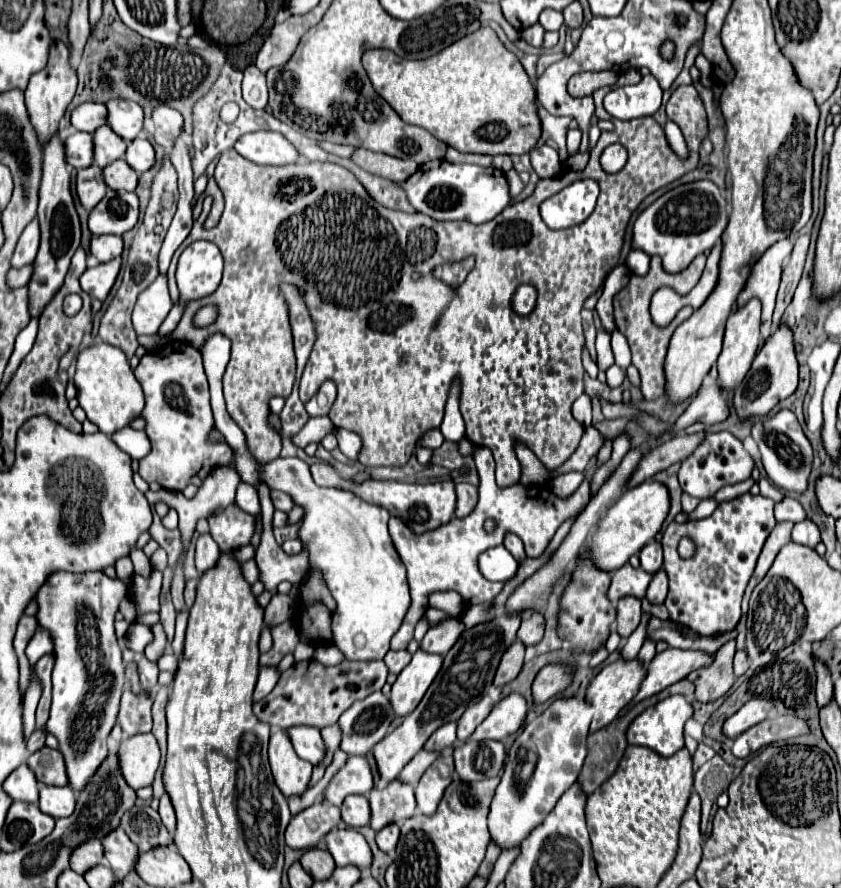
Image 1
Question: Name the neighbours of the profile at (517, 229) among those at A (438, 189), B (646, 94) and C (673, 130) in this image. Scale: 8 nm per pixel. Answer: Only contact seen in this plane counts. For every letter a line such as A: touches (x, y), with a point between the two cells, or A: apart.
A: touches (461, 220)
B: touches (616, 116)
C: touches (684, 139)

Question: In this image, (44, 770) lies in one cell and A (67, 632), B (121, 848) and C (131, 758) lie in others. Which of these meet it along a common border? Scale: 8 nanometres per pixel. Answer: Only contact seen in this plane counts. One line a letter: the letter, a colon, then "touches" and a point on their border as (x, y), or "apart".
A: touches (65, 765)
B: apart
C: apart

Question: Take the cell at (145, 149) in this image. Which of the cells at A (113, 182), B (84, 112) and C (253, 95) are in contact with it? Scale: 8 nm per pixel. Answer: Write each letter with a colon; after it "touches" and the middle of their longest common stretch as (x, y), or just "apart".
A: touches (131, 166)
B: apart
C: apart

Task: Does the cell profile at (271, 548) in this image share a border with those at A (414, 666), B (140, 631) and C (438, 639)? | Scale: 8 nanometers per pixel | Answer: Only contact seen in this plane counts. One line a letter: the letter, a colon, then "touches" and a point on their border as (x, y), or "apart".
A: apart
B: apart
C: apart

